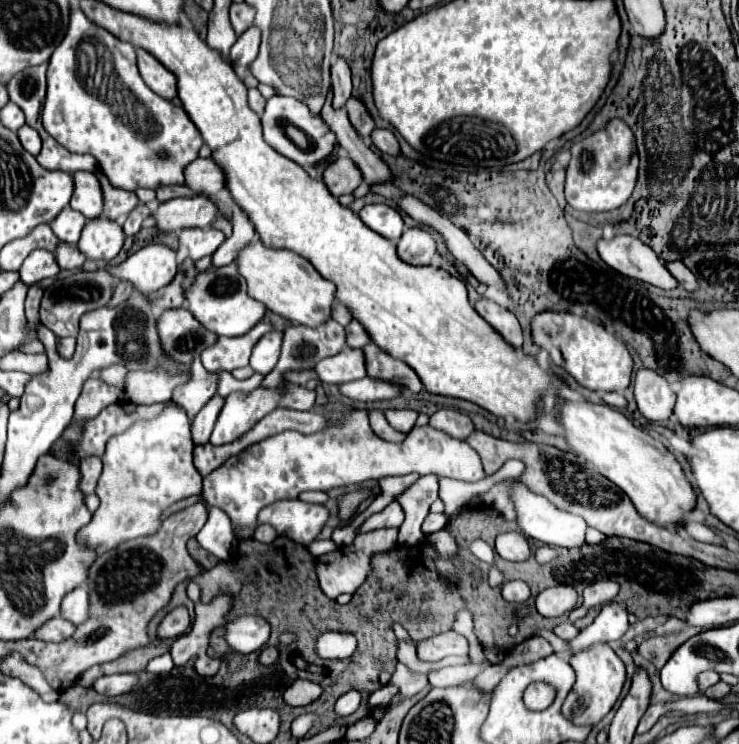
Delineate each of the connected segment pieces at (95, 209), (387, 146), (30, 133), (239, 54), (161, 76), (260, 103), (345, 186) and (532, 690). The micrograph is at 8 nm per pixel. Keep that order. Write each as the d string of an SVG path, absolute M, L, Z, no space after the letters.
M79 171L73 175L75 191L71 197L71 209L87 215L89 219L101 217L103 213L103 191L95 173Z
M375 129L371 133L371 141L373 145L381 151L381 153L387 153L387 155L401 155L401 149L399 149L399 141L395 139L395 135L391 131L385 131L385 129Z
M23 125L23 127L17 131L17 135L19 135L19 141L23 143L23 147L25 147L29 153L39 155L39 151L41 151L41 137L39 137L39 133L37 133L33 127Z
M249 27L239 39L237 43L231 47L231 53L229 53L229 59L231 63L237 67L247 67L255 57L257 57L257 51L259 51L259 29L257 27Z
M135 47L137 53L137 65L141 71L143 81L161 97L165 99L173 99L177 95L177 79L175 75L165 69L151 53L143 51L141 47Z
M249 89L249 107L261 115L263 113L263 107L265 107L265 97L257 91L257 89Z
M349 157L335 159L323 171L323 181L333 197L353 193L357 189L357 185L361 183L361 179L363 179L361 171L351 163Z
M531 683L524 691L524 704L531 711L543 711L555 701L555 687L551 683Z

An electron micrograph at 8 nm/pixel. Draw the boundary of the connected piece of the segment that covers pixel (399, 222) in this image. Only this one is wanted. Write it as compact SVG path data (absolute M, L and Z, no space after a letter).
M365 205L359 213L361 221L373 229L375 233L387 237L389 241L399 241L403 235L403 219L399 215L397 209L389 207L389 205Z

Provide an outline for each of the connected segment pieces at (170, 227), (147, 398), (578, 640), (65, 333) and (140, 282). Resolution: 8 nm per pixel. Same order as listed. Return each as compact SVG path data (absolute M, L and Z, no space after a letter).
M199 195L199 197L177 197L165 201L157 207L153 217L157 219L157 227L161 231L179 233L183 227L207 227L217 219L217 205Z
M163 369L131 371L125 383L125 401L135 405L153 405L169 401L175 387L185 385L191 379L189 373L169 373Z
M609 603L609 605L603 605L603 609L595 617L595 621L587 629L583 629L583 633L579 633L579 637L575 637L569 643L571 643L573 651L579 653L597 643L619 641L619 639L623 639L627 629L629 629L629 621L627 621L625 603Z
M105 269L75 271L75 273L65 271L45 289L41 307L39 307L39 319L59 339L61 337L77 337L79 319L89 311L105 307L107 299L111 299L111 287L113 287L113 279L111 279L111 275L107 275Z
M145 245L119 265L105 267L115 279L129 281L135 293L149 295L171 283L177 275L175 251L165 245Z

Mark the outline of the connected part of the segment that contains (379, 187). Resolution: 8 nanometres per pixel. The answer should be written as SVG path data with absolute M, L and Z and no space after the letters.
M392 183L376 184L371 187L371 190L377 194L384 196L386 199L395 203L399 197L405 195L398 187Z

